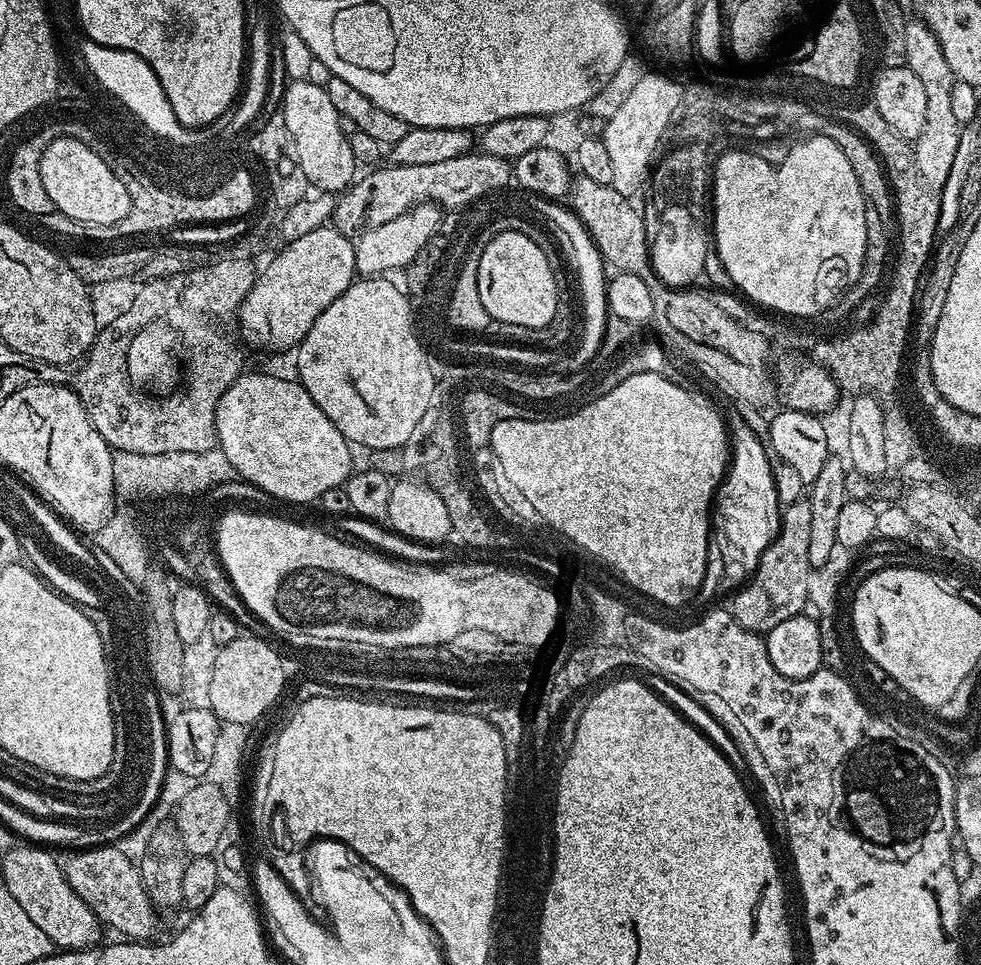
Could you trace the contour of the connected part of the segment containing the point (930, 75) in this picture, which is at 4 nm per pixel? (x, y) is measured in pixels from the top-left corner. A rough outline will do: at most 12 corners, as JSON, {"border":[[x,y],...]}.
{"border":[[923,19],[905,26],[905,62],[926,90],[914,141],[925,184],[950,178],[962,125],[950,62]]}

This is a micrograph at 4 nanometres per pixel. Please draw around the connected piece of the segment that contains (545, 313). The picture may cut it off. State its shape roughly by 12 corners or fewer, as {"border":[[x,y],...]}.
{"border":[[526,233],[498,234],[478,262],[489,321],[554,318],[558,281]]}

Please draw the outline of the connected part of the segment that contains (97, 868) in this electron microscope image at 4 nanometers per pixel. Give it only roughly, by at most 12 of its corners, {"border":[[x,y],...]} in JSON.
{"border":[[118,846],[63,861],[70,890],[101,925],[132,942],[158,909]]}

